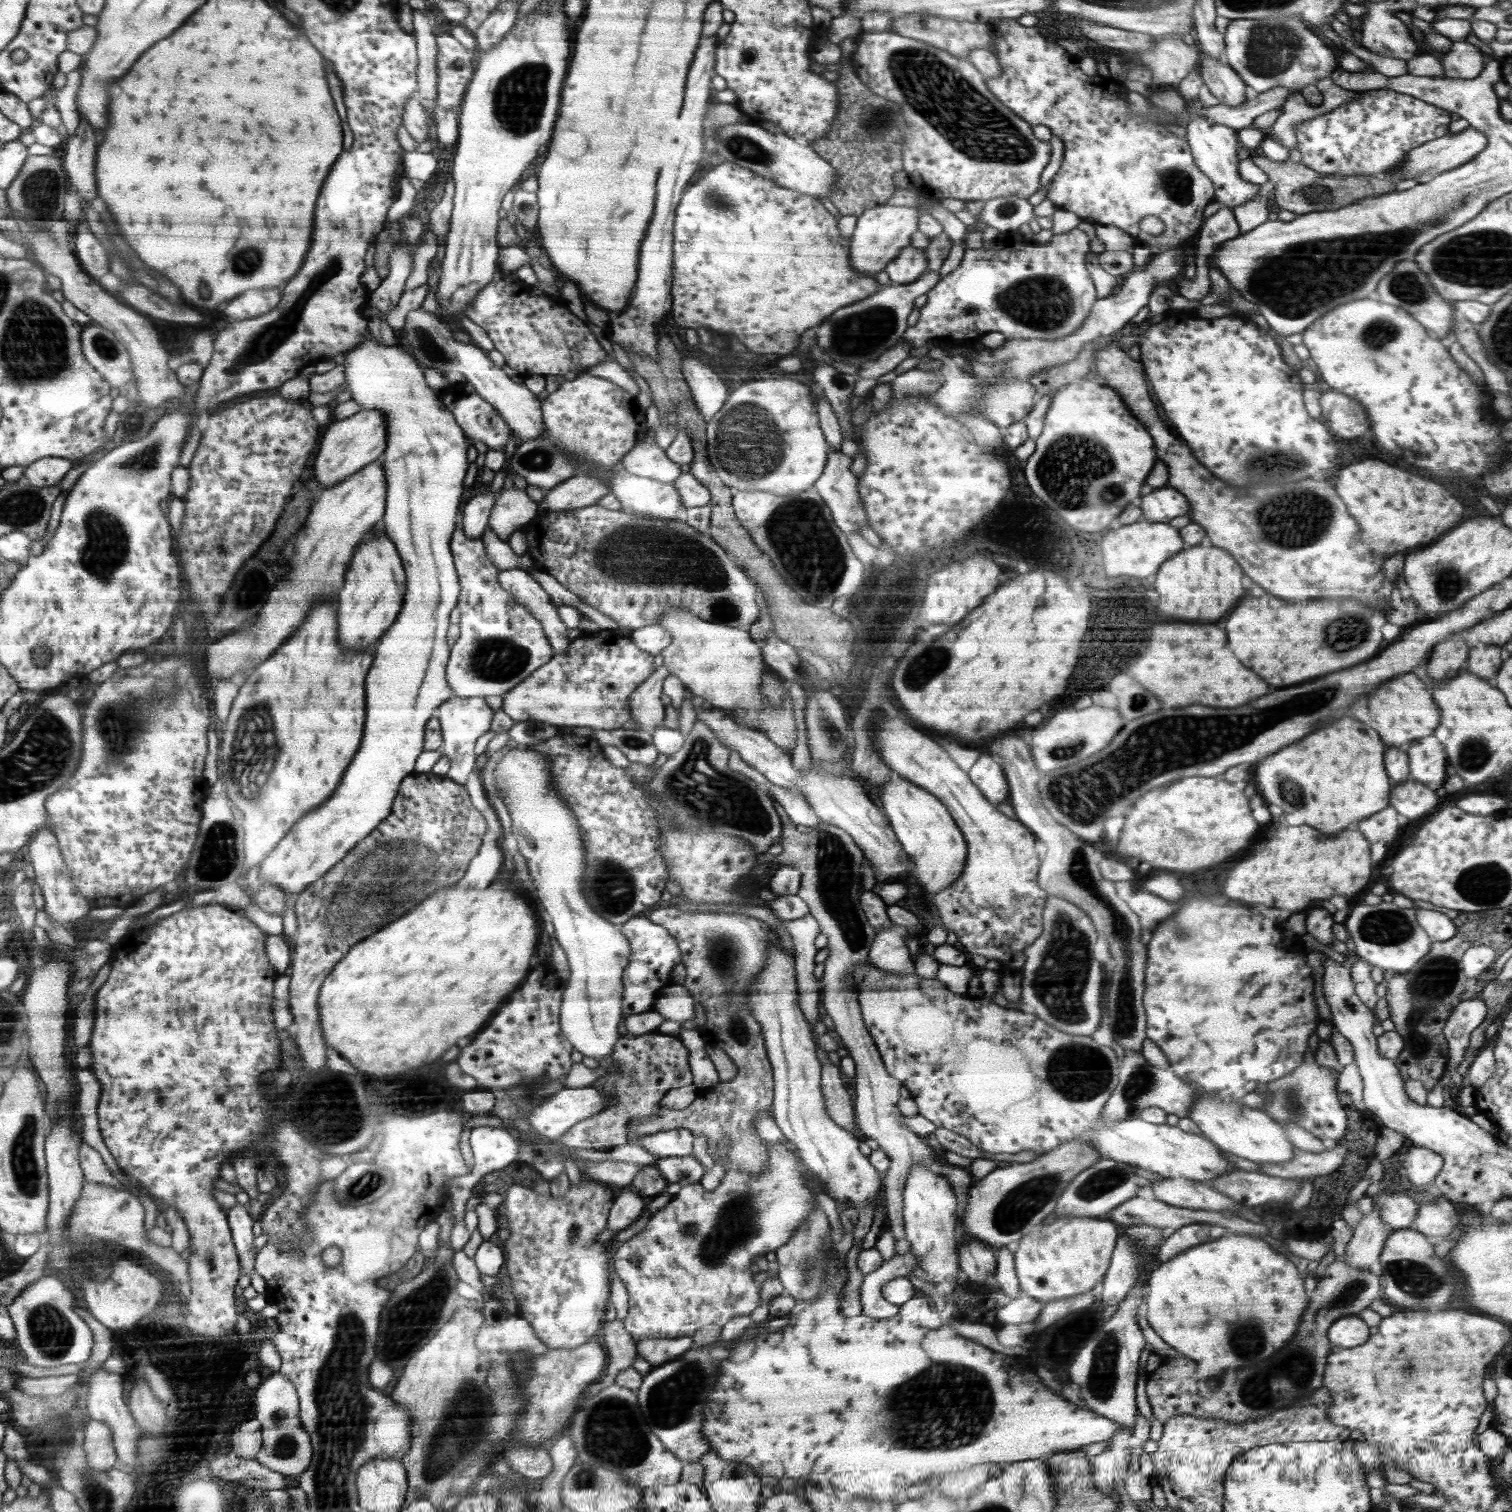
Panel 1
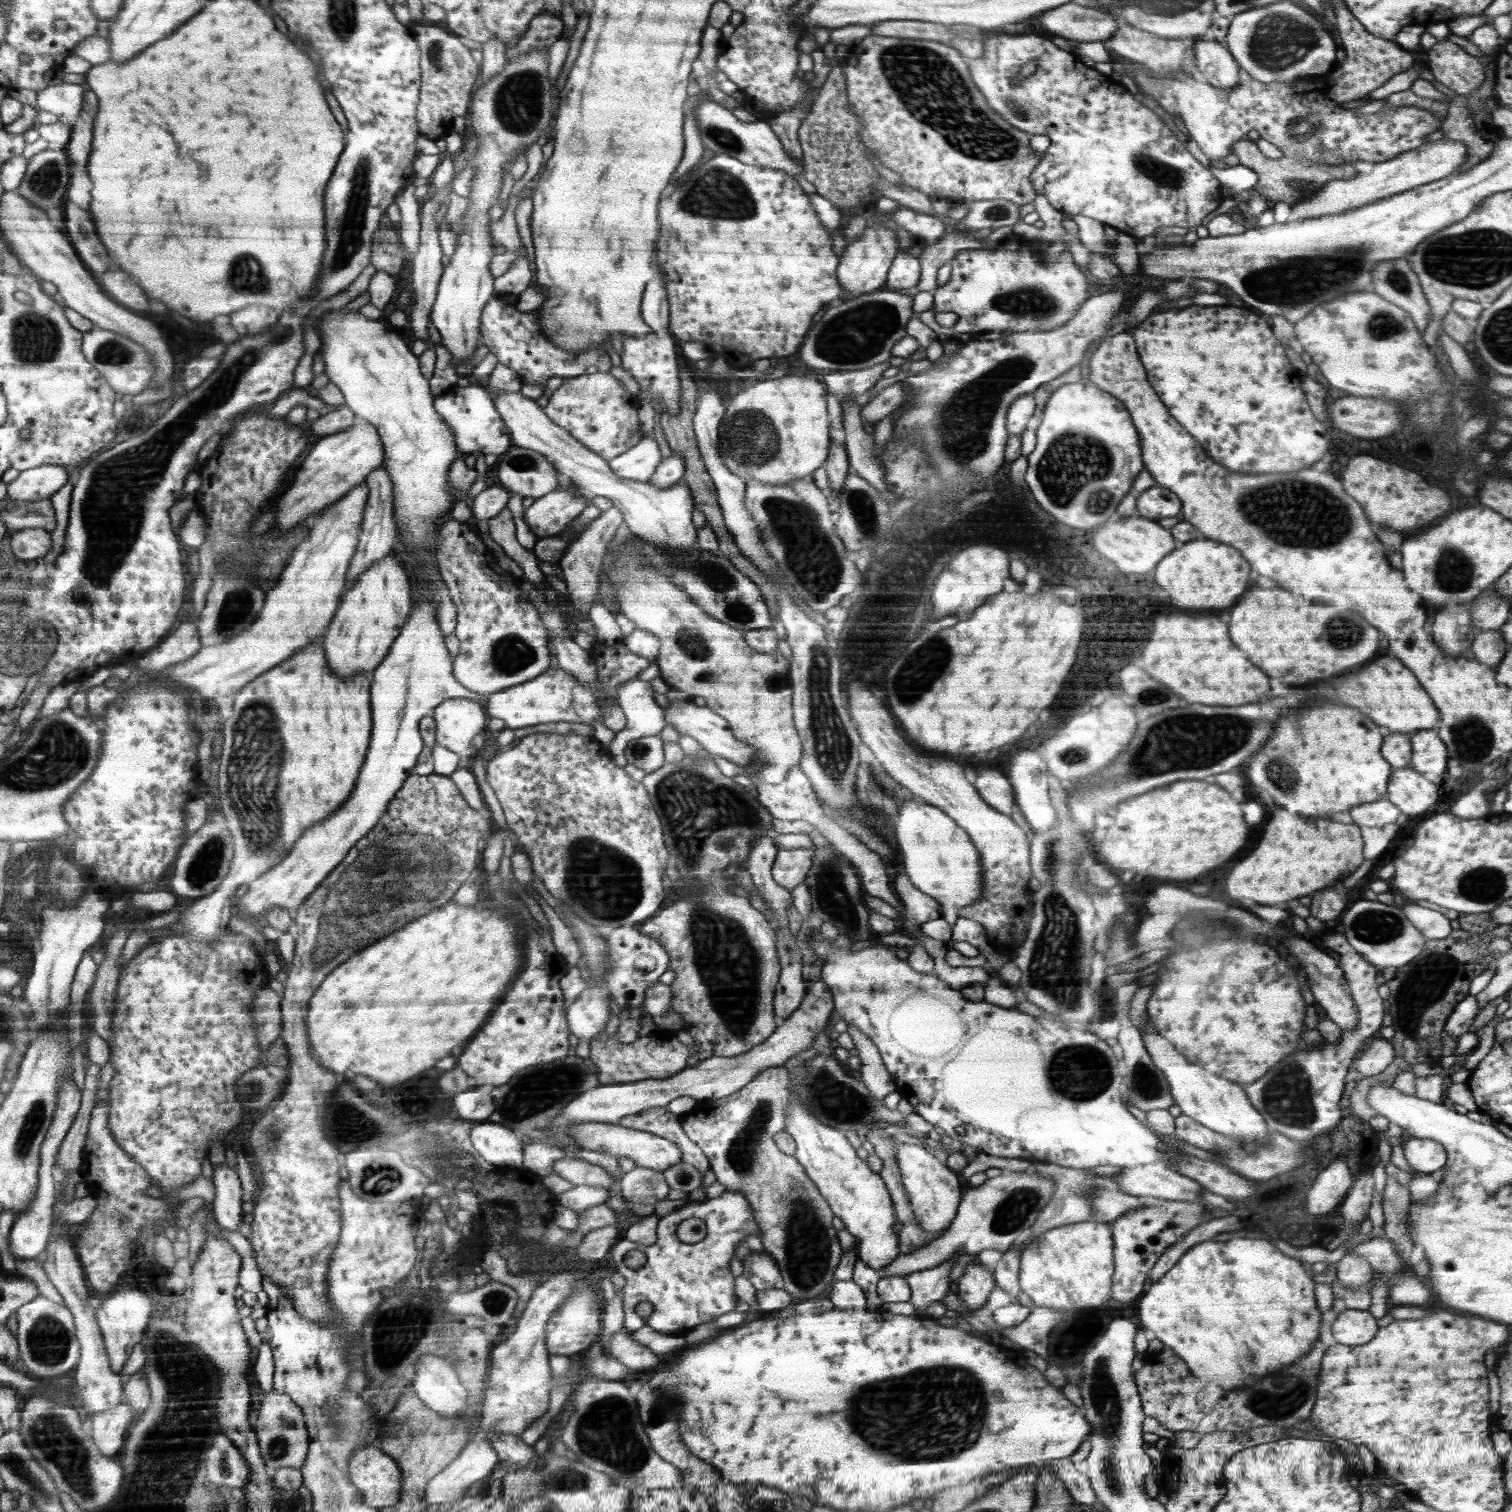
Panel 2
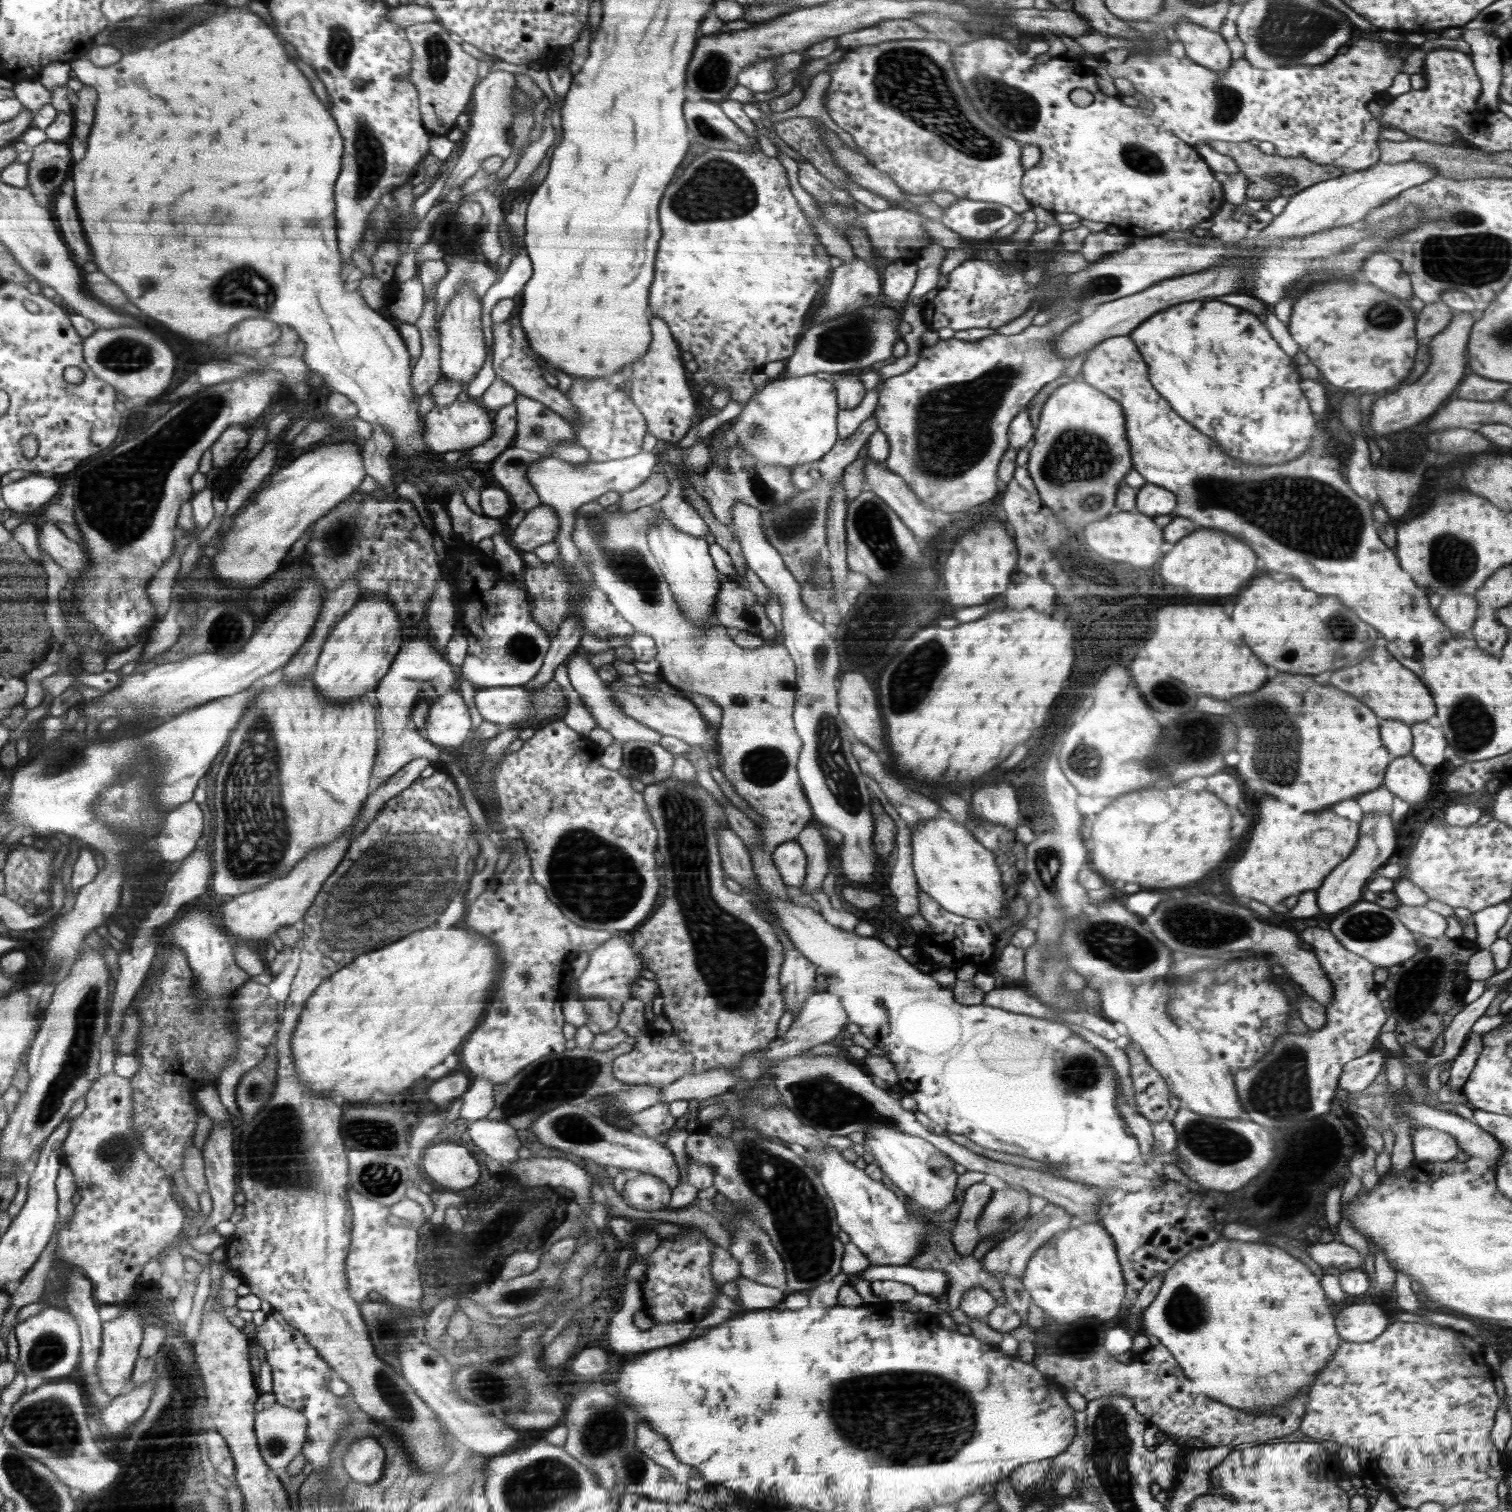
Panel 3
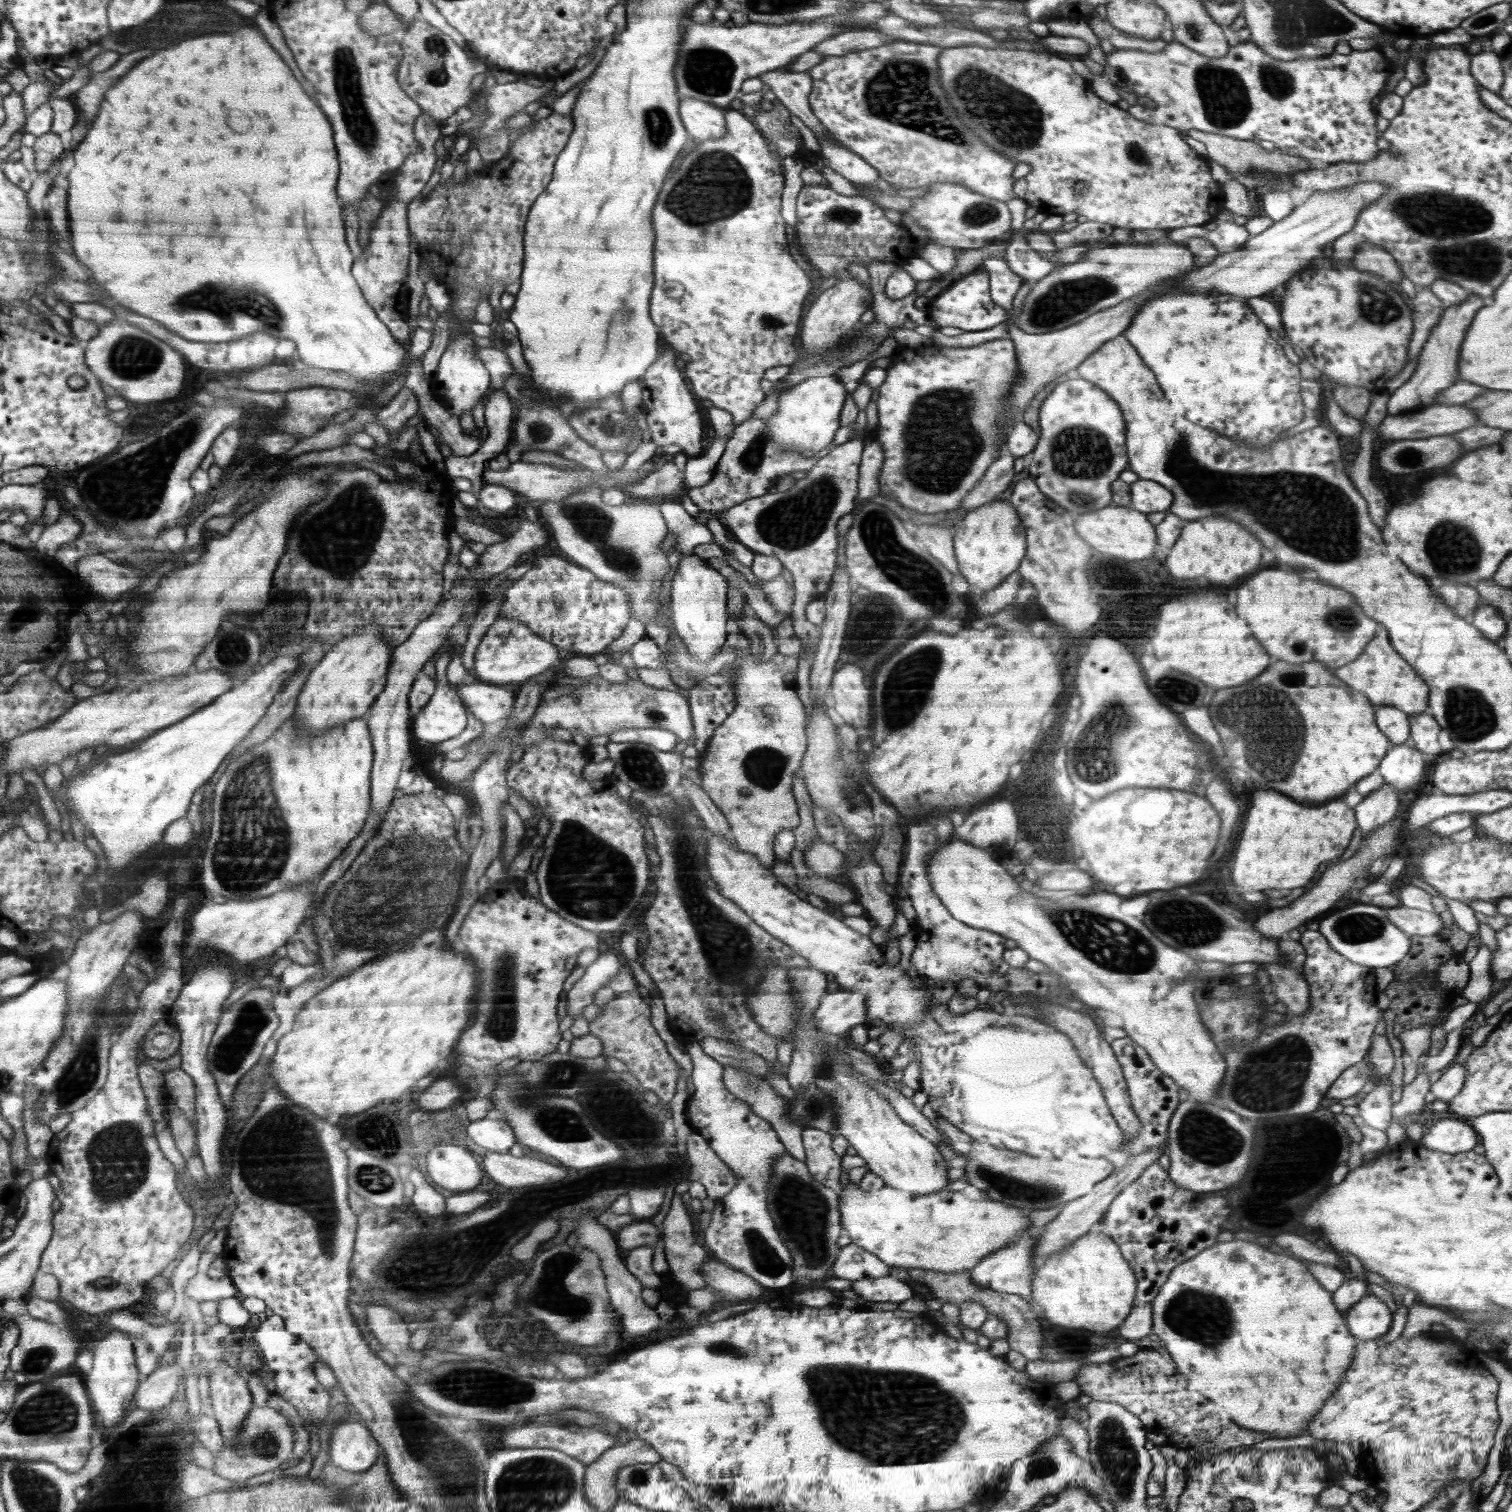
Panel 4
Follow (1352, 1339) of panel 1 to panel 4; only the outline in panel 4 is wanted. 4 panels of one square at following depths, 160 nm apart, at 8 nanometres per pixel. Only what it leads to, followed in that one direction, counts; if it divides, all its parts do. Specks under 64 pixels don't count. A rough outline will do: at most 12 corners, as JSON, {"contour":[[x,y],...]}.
{"contour":[[1372,1294],[1349,1308],[1354,1338],[1370,1340],[1390,1330],[1386,1303]]}

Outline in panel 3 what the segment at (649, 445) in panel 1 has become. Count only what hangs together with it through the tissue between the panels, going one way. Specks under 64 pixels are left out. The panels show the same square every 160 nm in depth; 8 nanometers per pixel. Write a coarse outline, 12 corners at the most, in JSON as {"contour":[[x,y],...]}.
{"contour":[[656,454],[566,464],[552,456],[529,471],[541,504],[562,520],[556,561],[572,572],[575,512],[608,491],[640,486]]}

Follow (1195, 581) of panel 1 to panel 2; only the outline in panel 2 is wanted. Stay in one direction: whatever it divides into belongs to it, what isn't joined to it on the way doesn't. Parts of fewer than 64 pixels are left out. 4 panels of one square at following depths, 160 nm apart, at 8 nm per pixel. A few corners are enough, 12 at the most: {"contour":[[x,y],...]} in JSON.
{"contour":[[1198,538],[1154,572],[1174,606],[1216,610],[1246,592],[1236,548]]}

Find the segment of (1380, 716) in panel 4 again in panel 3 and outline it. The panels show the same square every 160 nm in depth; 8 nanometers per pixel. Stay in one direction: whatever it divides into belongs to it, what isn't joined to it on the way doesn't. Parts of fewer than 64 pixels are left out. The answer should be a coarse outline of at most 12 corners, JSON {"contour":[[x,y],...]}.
{"contour":[[1383,720],[1381,742],[1391,759],[1411,753],[1409,724]]}

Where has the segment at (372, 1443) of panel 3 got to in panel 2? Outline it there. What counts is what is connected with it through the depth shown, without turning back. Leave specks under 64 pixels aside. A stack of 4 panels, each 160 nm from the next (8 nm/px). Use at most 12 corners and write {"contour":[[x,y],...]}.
{"contour":[[376,1445],[355,1452],[350,1478],[372,1508],[395,1506],[400,1464]]}

